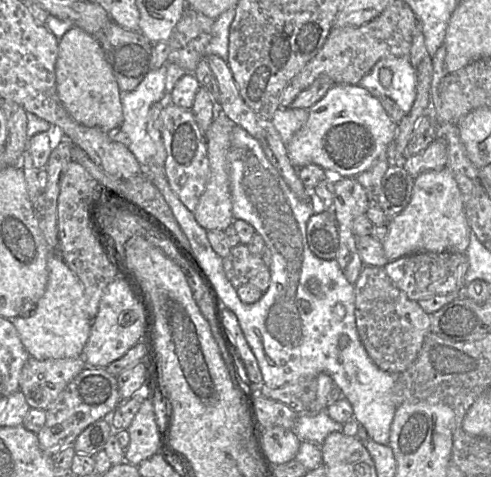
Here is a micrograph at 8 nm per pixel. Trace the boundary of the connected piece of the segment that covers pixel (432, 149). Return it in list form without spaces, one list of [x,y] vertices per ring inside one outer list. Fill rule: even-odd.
[[[443,137],[435,139],[424,151],[404,158],[402,167],[413,177],[431,171],[441,170],[447,163],[447,143]]]

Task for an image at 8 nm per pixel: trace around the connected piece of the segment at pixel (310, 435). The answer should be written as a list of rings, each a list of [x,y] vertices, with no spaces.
[[[322,410],[316,414],[299,414],[292,431],[302,442],[322,445],[330,433],[343,433],[343,425],[331,419],[326,410]]]

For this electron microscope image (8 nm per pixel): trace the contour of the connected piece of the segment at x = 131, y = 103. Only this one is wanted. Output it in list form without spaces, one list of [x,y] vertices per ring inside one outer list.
[[[165,62],[160,68],[151,69],[134,90],[130,92],[121,91],[123,121],[117,130],[108,133],[112,140],[124,144],[142,166],[149,165],[149,160],[156,151],[155,144],[148,135],[146,127],[152,105],[156,102],[166,102],[169,99],[169,94],[165,91],[166,70],[167,65]]]

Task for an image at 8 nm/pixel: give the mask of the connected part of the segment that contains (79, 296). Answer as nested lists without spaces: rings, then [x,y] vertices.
[[[57,253],[47,259],[48,281],[42,297],[28,317],[8,320],[14,325],[30,358],[38,361],[80,357],[88,340],[92,320],[86,313],[84,286]]]

